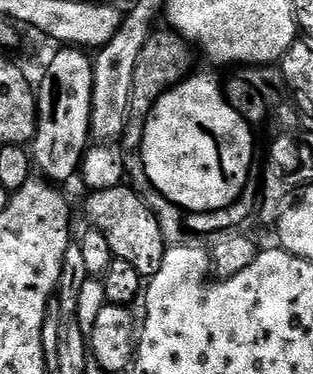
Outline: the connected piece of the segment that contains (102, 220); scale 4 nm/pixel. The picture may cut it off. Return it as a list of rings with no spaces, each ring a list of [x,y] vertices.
[[[120,186],[91,192],[88,197],[86,223],[101,234],[105,234],[105,238],[109,238],[112,257],[129,262],[129,266],[137,266],[137,270],[144,278],[157,274],[157,270],[161,270],[161,262],[169,245],[163,240],[161,226],[157,226],[157,218],[134,188]]]

